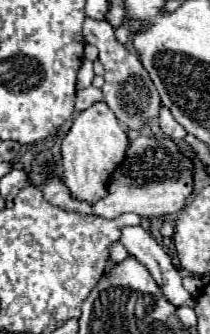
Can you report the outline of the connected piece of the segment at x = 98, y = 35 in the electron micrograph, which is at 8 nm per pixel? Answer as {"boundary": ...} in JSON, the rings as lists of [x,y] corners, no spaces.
{"boundary":[[[86,18],[84,20],[84,28],[82,28],[84,40],[88,44],[94,44],[98,48],[98,60],[104,66],[104,80],[106,84],[102,86],[104,92],[104,102],[108,104],[108,108],[116,114],[116,118],[120,120],[122,126],[132,128],[132,130],[140,130],[150,118],[158,116],[160,110],[160,96],[156,86],[152,84],[148,72],[144,70],[142,62],[138,60],[138,56],[134,52],[130,52],[124,44],[120,44],[114,36],[114,28],[108,22],[100,22],[100,20],[92,20]]]}

